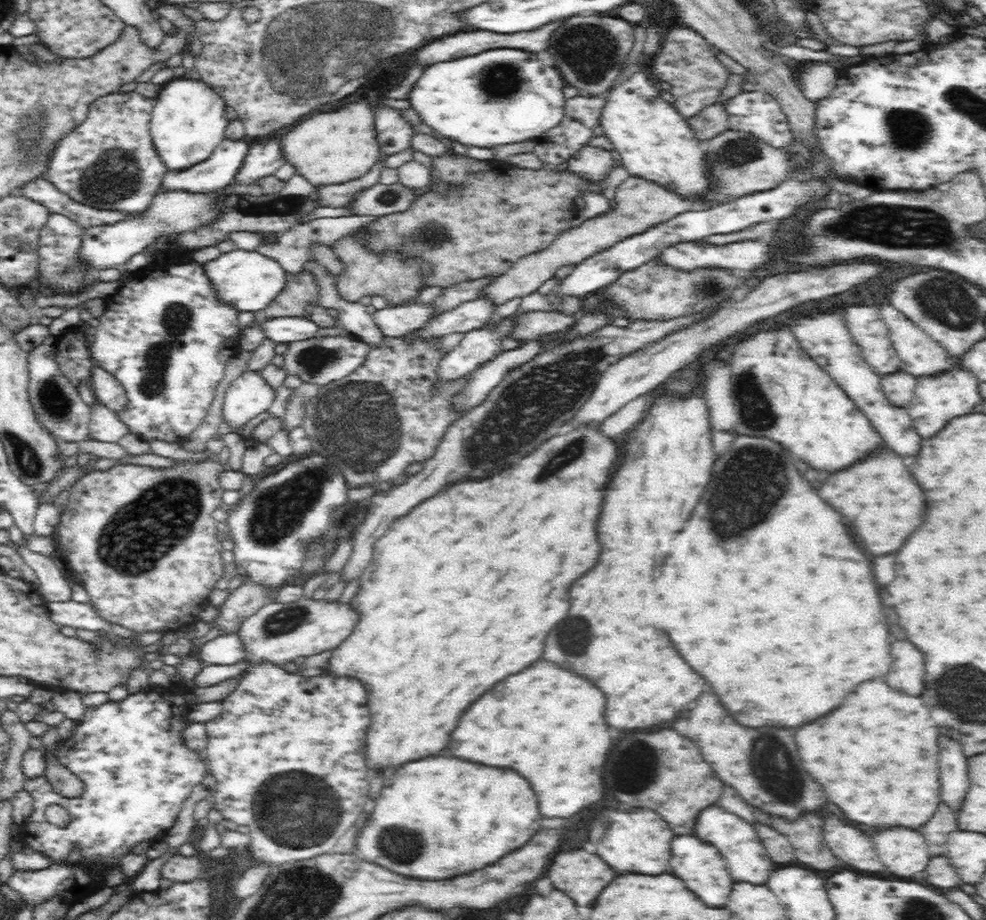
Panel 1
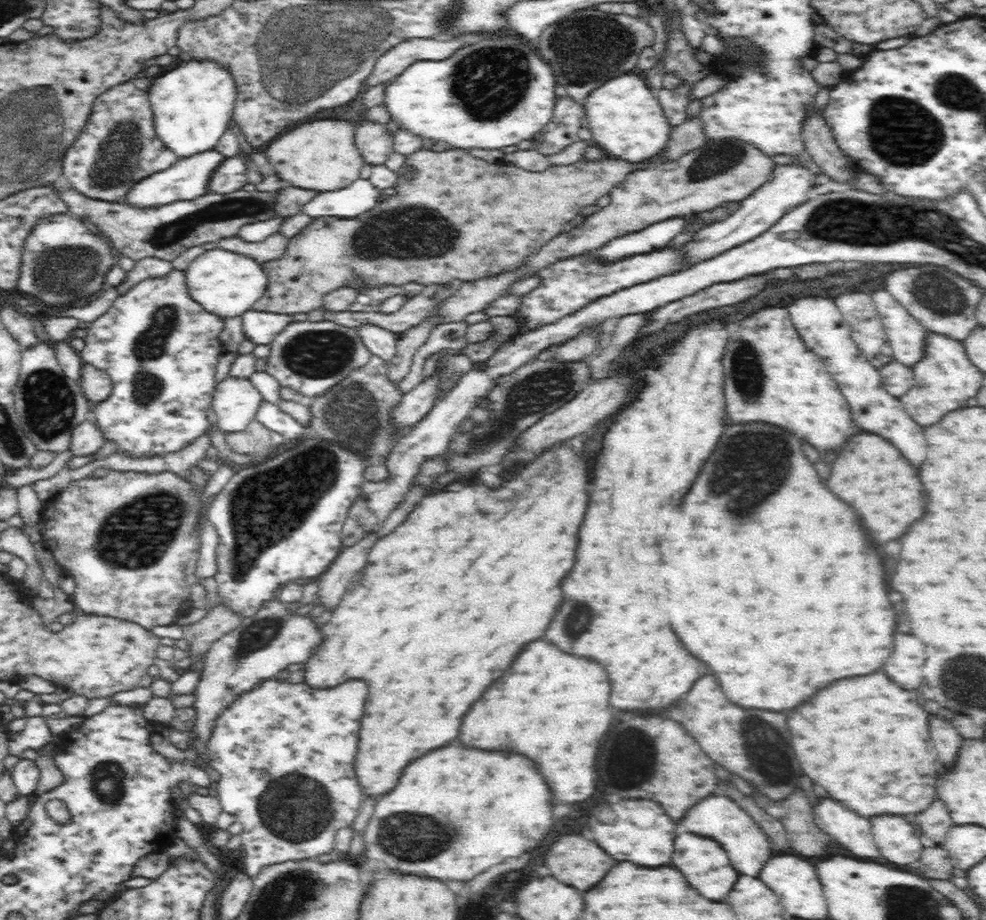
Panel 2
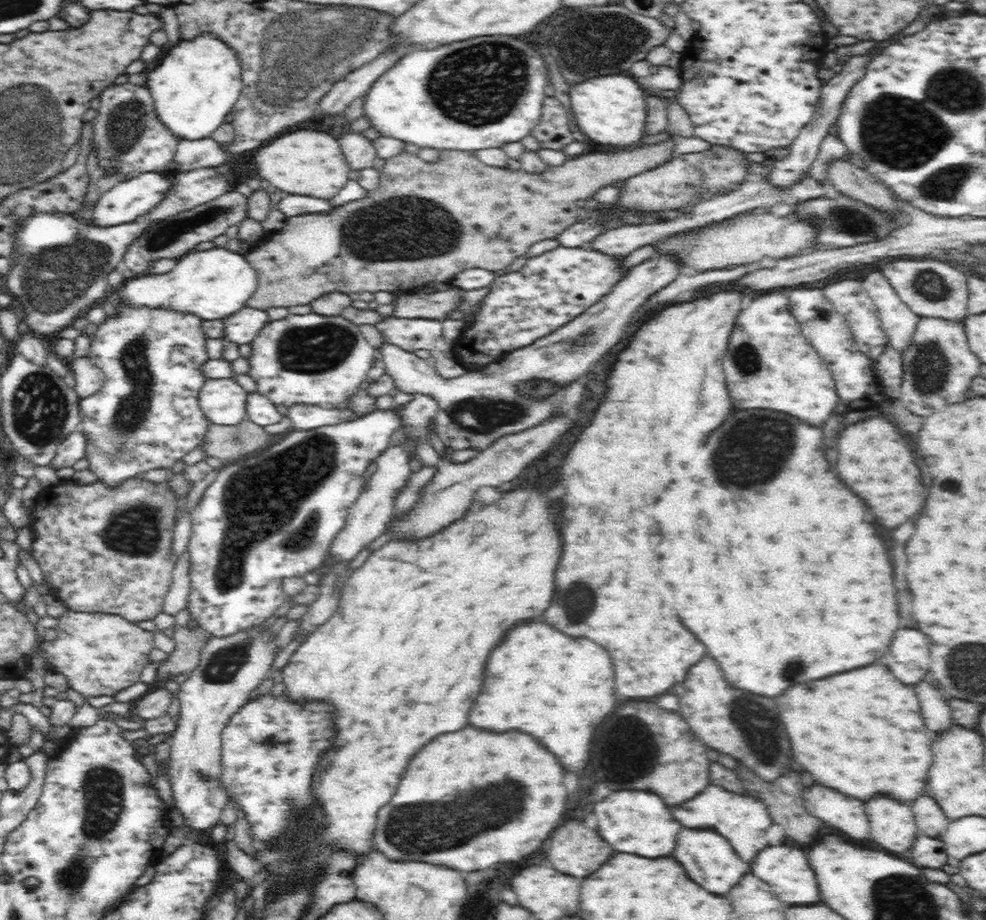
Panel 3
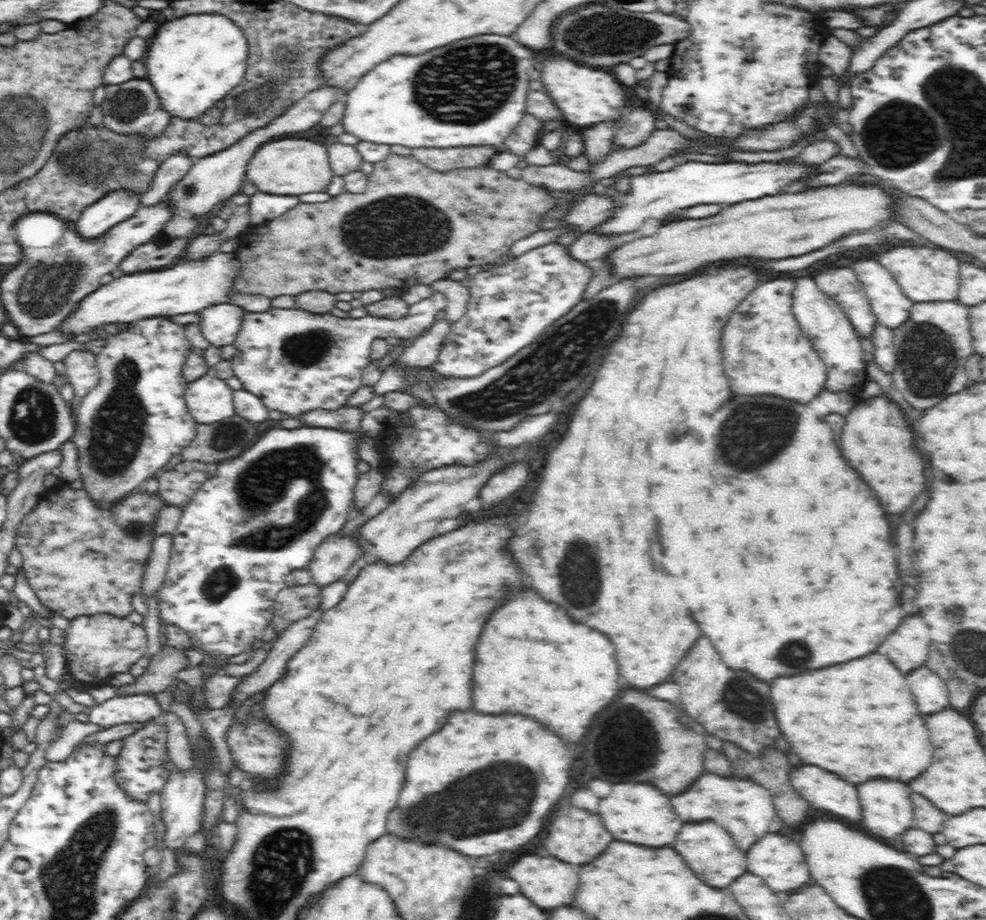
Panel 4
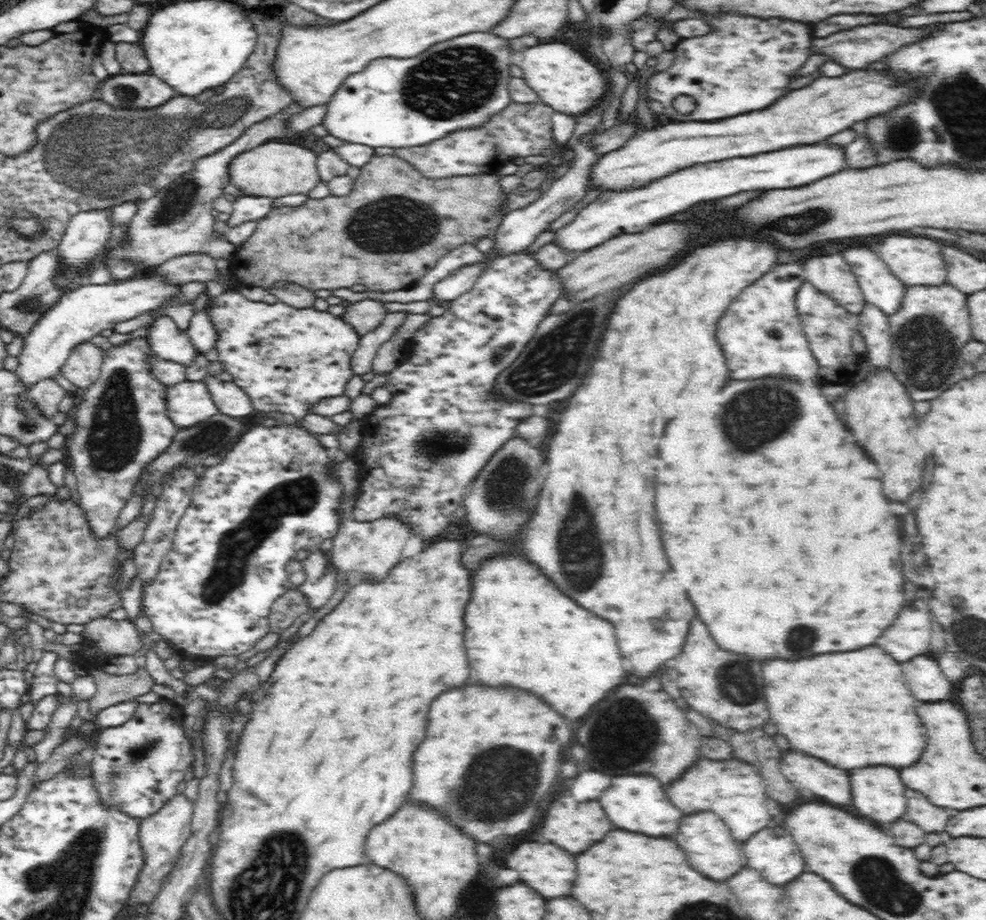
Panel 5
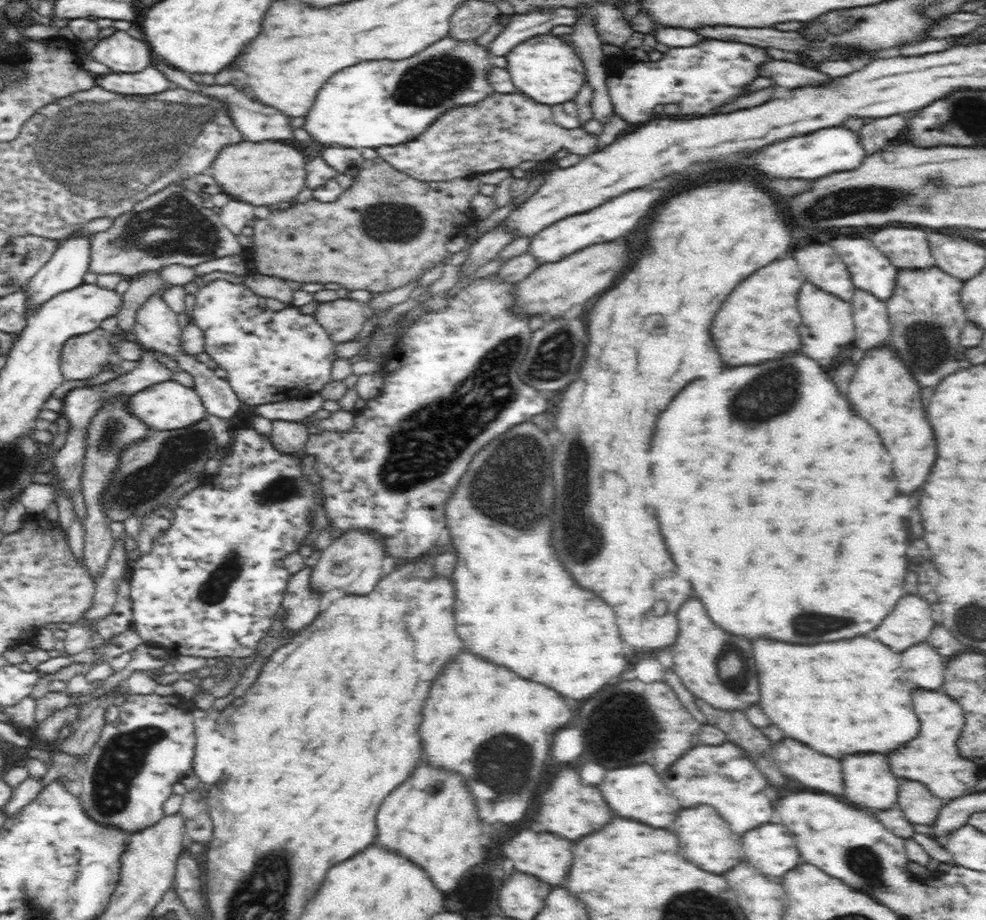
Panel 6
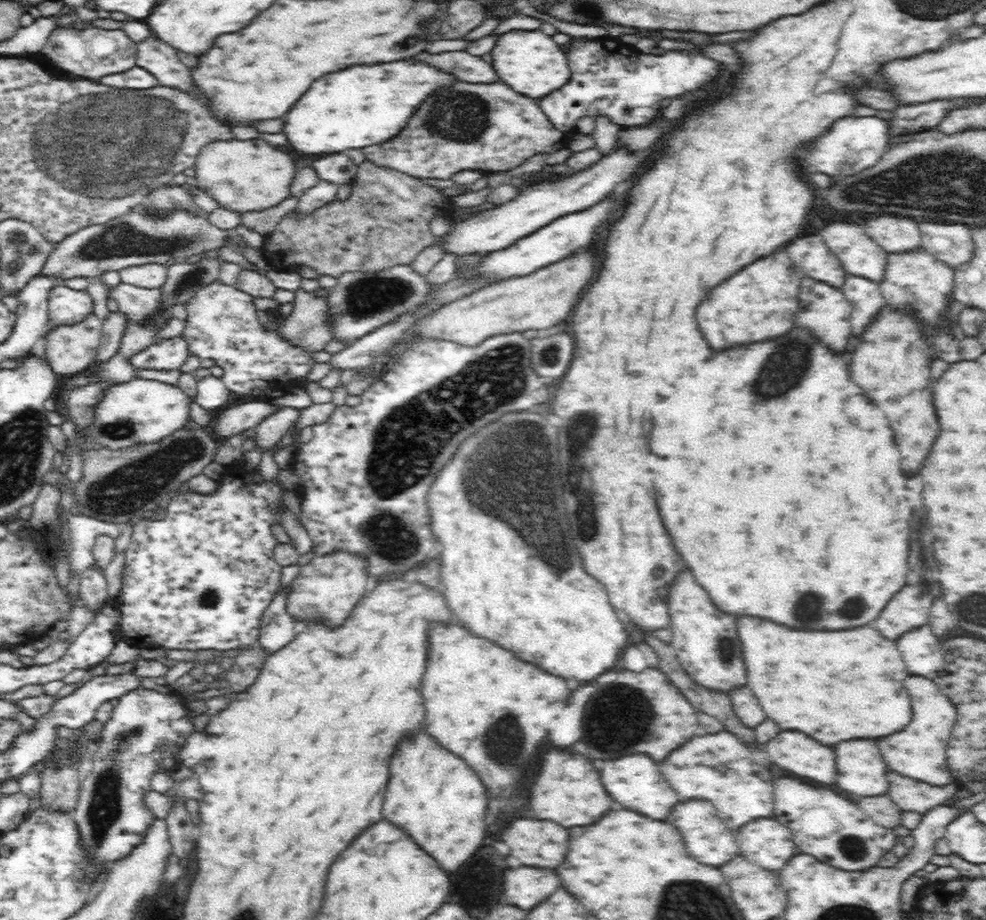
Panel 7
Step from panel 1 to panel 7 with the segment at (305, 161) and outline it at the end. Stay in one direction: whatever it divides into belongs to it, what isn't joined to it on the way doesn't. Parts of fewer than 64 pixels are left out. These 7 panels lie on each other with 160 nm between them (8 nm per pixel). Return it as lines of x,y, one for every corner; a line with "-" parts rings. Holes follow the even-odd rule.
258,137
211,142
201,150
195,172
196,186
213,198
218,207
240,214
282,203
290,197
290,182
297,174
294,158
290,154
274,150

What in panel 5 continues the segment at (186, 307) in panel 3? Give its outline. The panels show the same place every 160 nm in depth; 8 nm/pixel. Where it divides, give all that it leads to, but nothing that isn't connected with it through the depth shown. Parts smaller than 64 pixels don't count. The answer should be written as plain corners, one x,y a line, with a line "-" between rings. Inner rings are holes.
138,278
120,284
86,283
76,290
66,292
56,305
42,314
30,328
30,333
22,336
22,347
18,354
18,365
12,371
20,383
29,390
44,379
54,379
61,374
61,368
74,346
86,342
100,334
102,330
112,329
115,324
130,320
146,310
158,308
166,298
176,294
178,286
166,286
160,278

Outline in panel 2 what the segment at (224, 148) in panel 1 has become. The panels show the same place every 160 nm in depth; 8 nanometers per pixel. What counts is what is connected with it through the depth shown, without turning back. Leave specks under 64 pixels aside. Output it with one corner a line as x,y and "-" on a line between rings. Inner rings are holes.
212,149
204,153
197,153
194,157
178,159
173,166
152,174
145,180
134,184
130,188
130,194
124,198
124,203
130,203
136,207
164,206
179,200
194,200
208,193
212,176
225,164
227,156
218,149

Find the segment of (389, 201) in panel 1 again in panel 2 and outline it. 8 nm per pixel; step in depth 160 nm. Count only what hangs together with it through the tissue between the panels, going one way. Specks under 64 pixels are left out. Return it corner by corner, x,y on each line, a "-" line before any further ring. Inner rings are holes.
359,178
346,188
322,192
318,198
306,204
304,213
313,219
320,217
358,218
376,209
378,204
386,202
386,198
384,190
374,186
370,179

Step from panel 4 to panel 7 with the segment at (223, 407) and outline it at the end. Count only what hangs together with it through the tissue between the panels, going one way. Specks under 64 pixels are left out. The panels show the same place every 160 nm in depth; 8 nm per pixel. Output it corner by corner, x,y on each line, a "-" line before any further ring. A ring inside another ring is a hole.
136,377
126,383
110,384
104,388
100,400
94,404
94,420
88,426
76,426
79,439
94,442
100,448
125,449
142,443
155,443
191,420
191,398
180,387
164,382

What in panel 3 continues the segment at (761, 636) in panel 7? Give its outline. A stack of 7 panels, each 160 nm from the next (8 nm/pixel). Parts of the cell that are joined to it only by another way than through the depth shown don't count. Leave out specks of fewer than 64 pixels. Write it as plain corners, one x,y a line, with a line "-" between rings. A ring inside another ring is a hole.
874,663
862,670
794,686
786,698
778,698
778,712
798,764
814,776
817,784
864,803
876,796
888,796
899,804
911,804
925,794
934,756
928,746
928,730
922,722
916,689
902,686
888,668

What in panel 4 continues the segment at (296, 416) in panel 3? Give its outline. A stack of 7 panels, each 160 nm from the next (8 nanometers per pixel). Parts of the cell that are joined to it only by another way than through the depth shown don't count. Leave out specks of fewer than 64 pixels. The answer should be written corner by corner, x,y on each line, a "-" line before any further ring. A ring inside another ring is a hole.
340,407
336,410
315,410
304,413
298,418
281,419
280,428
316,427
334,430
356,432
360,428
362,410
358,407

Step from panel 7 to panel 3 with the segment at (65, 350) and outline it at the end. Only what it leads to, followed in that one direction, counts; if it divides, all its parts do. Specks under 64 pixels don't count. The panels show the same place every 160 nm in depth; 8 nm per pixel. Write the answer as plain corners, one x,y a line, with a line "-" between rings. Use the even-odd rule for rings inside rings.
77,357
72,361
71,372
75,378
76,393
88,398
102,390
106,375
88,357

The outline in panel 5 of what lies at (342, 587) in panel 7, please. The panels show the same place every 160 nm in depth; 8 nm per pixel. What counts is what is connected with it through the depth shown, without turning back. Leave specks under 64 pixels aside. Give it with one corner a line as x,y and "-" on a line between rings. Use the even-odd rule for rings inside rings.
386,517
386,518
381,518
372,522
358,522
354,521
352,519
348,520
343,520
342,525
340,526
338,533
334,536
334,539
332,539
332,548
330,548
327,551
328,558
330,565
337,571
337,577
338,580
340,579
340,576
343,577
342,580
347,580
345,582
348,582
348,579
345,577
347,573
354,573
354,575
358,575
358,578
360,579
360,582
362,581
370,581
370,582
378,582
382,581
384,578
386,578
387,574
386,572
390,572
391,568
394,568
394,566
398,565
400,563
400,552
402,552
402,548
406,546
406,542
409,542
410,538
410,530
405,526
404,524
401,524
396,517
392,519
392,517

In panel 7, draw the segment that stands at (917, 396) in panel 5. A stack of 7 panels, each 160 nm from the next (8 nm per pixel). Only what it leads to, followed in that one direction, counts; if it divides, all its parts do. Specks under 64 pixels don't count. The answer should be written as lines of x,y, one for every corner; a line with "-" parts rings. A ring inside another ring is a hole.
918,246
906,253
886,254
884,276
879,282
879,287
891,309
913,310
913,314
925,324
927,336
931,338
933,323
940,322
942,314
948,314
948,306
953,300
954,271
924,247

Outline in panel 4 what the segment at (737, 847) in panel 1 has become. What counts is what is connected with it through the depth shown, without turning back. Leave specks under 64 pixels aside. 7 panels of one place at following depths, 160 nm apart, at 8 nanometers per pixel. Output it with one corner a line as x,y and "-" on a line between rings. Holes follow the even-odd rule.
704,772
698,782
694,782
694,790
686,790
686,794
678,794
678,798
670,798
676,814
684,822
700,822
700,820
714,820
722,824
731,834
740,850
748,850
766,832
770,832
770,824
774,818
773,797
761,784
754,780
744,780
735,774
720,776
712,772

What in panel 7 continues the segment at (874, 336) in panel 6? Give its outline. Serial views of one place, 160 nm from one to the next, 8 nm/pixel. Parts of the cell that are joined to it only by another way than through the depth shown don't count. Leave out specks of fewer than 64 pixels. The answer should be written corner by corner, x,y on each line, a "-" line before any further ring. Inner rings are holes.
846,274
845,282
839,288
852,307
850,322
852,332
860,336
872,318
880,312
882,306
887,305
881,293
878,282
869,278
854,277

